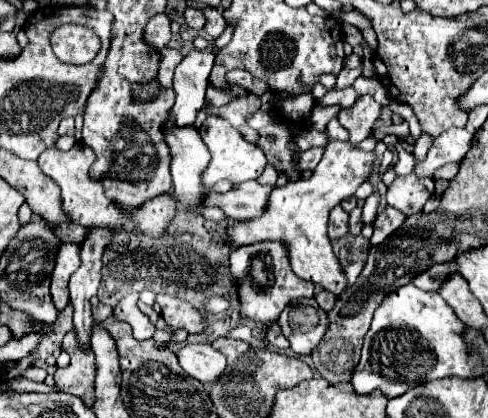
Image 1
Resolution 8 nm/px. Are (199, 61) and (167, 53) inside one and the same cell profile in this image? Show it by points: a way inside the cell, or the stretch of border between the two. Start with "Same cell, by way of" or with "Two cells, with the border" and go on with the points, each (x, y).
Two cells, with the border (173, 89), (174, 72), (175, 69), (178, 67), (178, 64), (180, 64), (180, 62), (183, 60), (183, 55)

